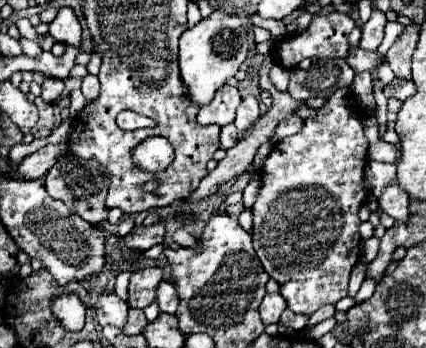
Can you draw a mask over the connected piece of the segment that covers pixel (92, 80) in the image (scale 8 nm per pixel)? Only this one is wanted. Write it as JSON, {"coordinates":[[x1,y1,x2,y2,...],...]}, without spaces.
{"coordinates":[[87,74,87,76,83,78,81,92,83,92,83,96,85,96,85,100,87,100,87,102,93,102,93,100,97,98,97,94,99,94,99,78,97,78,97,76]]}

